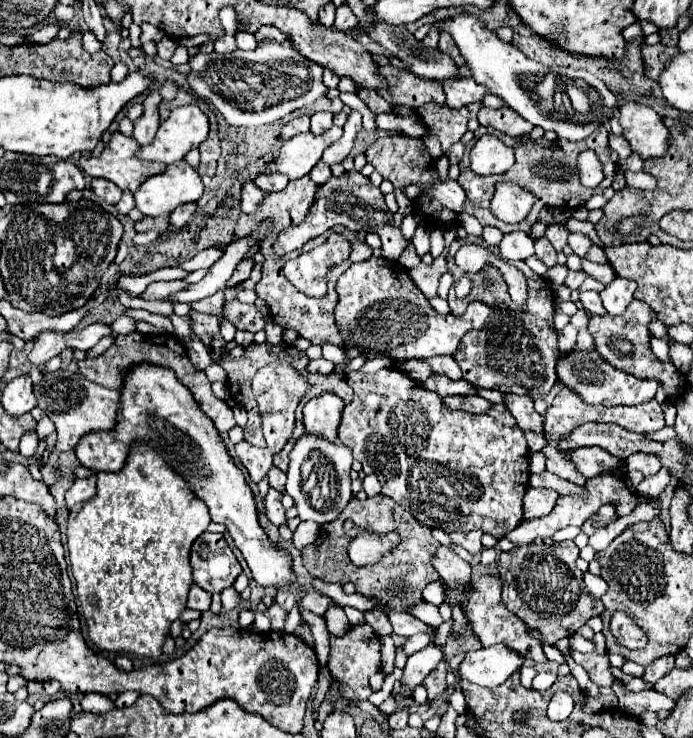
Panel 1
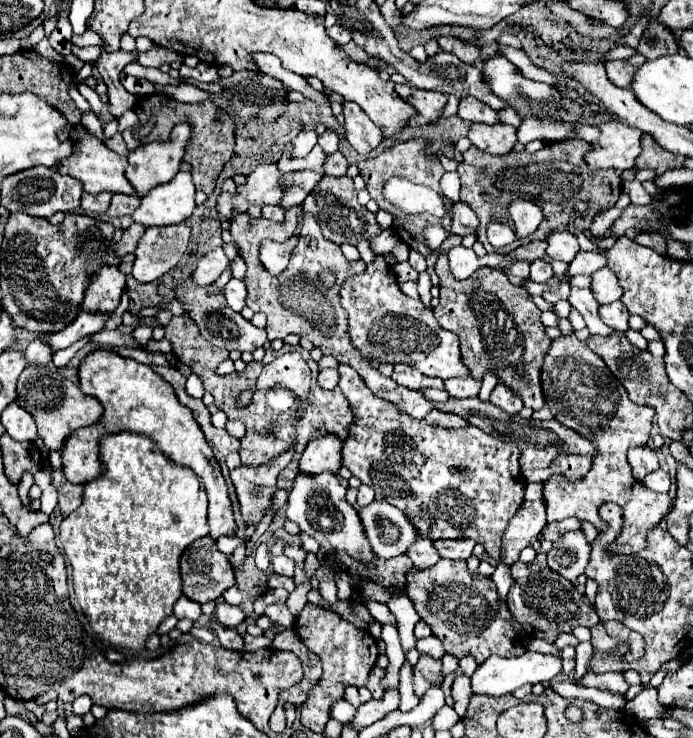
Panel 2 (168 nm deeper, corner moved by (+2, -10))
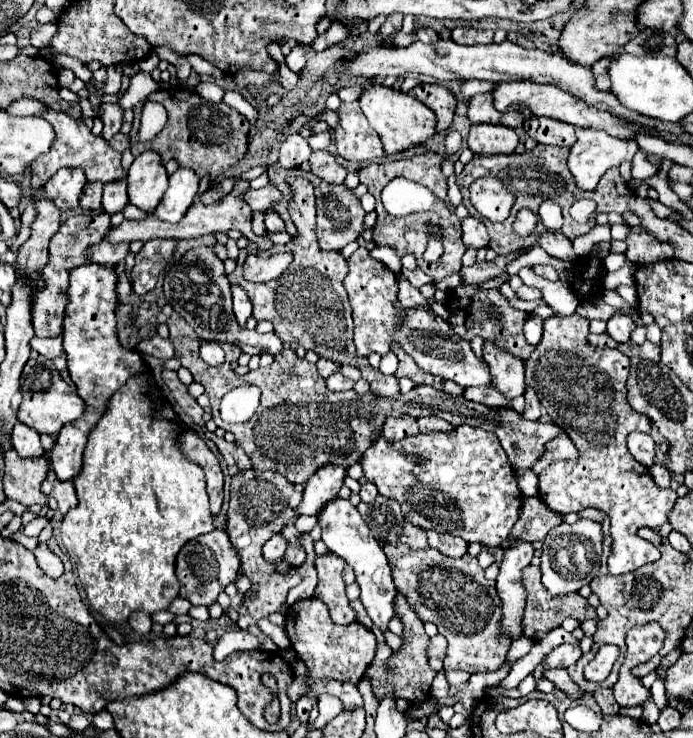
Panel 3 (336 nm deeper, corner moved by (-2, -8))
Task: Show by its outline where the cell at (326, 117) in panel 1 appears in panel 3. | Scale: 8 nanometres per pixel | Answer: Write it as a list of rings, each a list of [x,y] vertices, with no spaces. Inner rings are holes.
[[[291,134],[281,144],[279,164],[283,168],[297,168],[309,158],[309,154],[311,154],[311,148],[309,148],[307,140],[303,136],[299,136],[299,134]]]

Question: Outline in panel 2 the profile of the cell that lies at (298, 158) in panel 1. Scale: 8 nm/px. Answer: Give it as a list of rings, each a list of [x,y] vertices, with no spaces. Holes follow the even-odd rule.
[[[277,162],[257,166],[247,174],[247,184],[237,186],[237,196],[233,198],[235,214],[247,212],[247,204],[281,204],[283,198],[283,172],[277,168]]]

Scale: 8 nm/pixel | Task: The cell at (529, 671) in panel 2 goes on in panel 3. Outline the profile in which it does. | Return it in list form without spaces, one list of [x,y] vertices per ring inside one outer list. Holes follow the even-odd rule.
[[[561,644],[557,646],[551,654],[545,656],[543,664],[545,668],[567,668],[571,664],[575,664],[581,658],[581,648],[579,644]]]

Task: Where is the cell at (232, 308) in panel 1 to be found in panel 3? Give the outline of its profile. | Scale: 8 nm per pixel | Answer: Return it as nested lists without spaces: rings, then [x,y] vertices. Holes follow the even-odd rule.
[[[199,246],[199,248],[189,248],[181,260],[171,266],[165,276],[163,276],[163,292],[167,302],[173,306],[173,310],[177,314],[181,314],[189,326],[197,332],[197,336],[205,342],[231,342],[237,344],[243,352],[247,354],[277,354],[283,350],[283,342],[275,332],[269,334],[259,334],[257,330],[247,330],[247,328],[239,328],[233,310],[231,310],[231,284],[227,280],[223,262],[217,258],[217,254],[207,248],[207,246]]]

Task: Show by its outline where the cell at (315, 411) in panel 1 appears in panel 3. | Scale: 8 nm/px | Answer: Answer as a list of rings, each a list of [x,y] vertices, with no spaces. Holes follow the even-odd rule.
[[[327,464],[325,468],[317,470],[305,484],[303,500],[297,512],[305,516],[317,516],[317,512],[321,512],[321,508],[329,500],[337,498],[337,492],[343,486],[343,478],[345,478],[345,470],[335,464]]]

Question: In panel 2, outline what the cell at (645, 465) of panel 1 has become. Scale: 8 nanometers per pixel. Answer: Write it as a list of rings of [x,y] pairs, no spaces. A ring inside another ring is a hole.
[[[643,446],[643,448],[629,448],[629,464],[631,464],[631,470],[633,470],[633,478],[637,478],[639,482],[655,472],[659,468],[659,460],[657,460],[657,454]]]

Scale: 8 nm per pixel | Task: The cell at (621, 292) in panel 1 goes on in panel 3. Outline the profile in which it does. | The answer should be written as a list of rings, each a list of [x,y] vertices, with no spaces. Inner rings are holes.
[[[613,316],[609,322],[607,322],[607,334],[615,340],[615,342],[619,342],[619,344],[623,344],[623,342],[629,342],[631,340],[631,332],[635,330],[635,324],[633,324],[633,320],[629,318],[629,316]]]

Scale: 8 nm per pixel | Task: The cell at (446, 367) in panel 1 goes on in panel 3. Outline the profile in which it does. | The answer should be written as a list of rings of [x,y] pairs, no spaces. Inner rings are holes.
[[[475,386],[475,388],[467,388],[463,394],[467,400],[471,402],[479,402],[485,404],[489,408],[505,408],[511,406],[511,400],[501,396],[501,392],[497,392],[497,388],[493,386]]]

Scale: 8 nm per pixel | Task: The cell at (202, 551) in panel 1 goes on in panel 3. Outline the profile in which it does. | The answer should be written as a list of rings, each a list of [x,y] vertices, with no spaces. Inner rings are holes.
[[[215,528],[209,534],[197,536],[195,540],[189,540],[175,560],[175,574],[179,578],[179,596],[189,600],[193,606],[211,606],[217,602],[217,596],[225,590],[227,584],[231,584],[239,574],[239,556],[233,544],[229,542],[229,536],[225,530]]]

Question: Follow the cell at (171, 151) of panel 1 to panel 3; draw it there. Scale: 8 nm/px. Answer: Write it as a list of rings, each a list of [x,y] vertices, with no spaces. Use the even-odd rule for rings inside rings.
[[[143,152],[135,158],[127,174],[129,202],[151,214],[167,190],[167,172],[157,152]]]

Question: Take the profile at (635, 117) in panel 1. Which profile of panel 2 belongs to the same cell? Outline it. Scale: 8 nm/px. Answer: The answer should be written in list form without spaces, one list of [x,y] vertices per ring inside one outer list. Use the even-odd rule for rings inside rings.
[[[611,120],[599,126],[601,138],[585,156],[591,170],[597,168],[635,168],[635,158],[641,154],[641,130],[631,128],[621,120]]]

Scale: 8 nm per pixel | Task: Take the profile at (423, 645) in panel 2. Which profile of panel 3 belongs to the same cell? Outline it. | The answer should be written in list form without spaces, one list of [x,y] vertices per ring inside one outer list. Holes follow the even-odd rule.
[[[437,634],[429,640],[429,646],[427,646],[427,660],[429,660],[429,666],[439,672],[443,670],[443,658],[445,658],[445,648],[447,648],[447,640]]]

